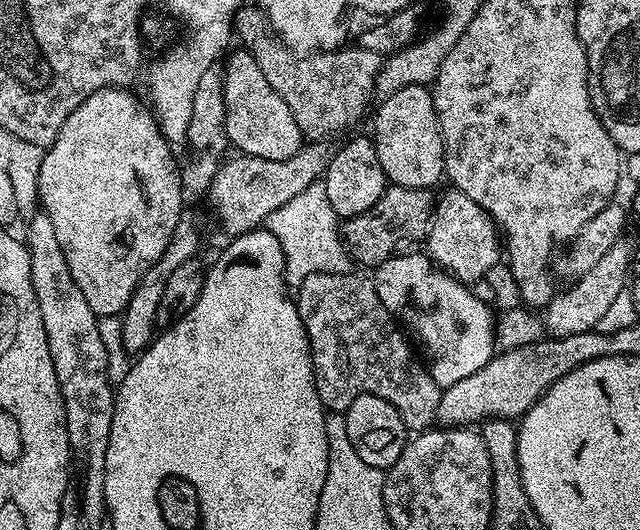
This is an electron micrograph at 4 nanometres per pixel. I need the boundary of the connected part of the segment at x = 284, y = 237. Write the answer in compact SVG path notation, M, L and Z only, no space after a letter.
M322 181L311 183L307 189L301 189L293 201L285 201L281 209L273 209L265 222L266 230L277 237L283 250L283 278L288 284L298 285L313 273L339 271L343 262L348 262L347 247L341 234L341 220L335 214L333 205L325 193Z

